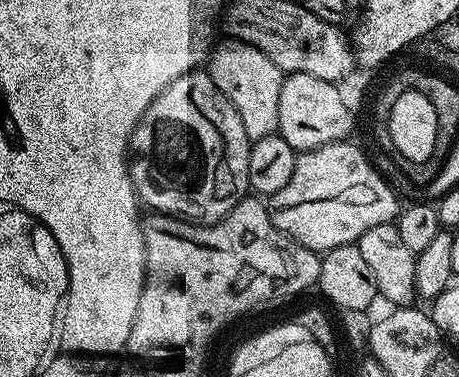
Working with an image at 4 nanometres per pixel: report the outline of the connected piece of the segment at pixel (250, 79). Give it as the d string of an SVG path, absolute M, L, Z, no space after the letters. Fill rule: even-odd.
M224 40L217 50L215 47L211 51L206 70L211 74L222 96L226 96L226 100L234 104L238 116L242 116L242 124L246 128L249 140L277 133L278 100L282 96L282 84L286 74L266 56L265 52L245 42Z

